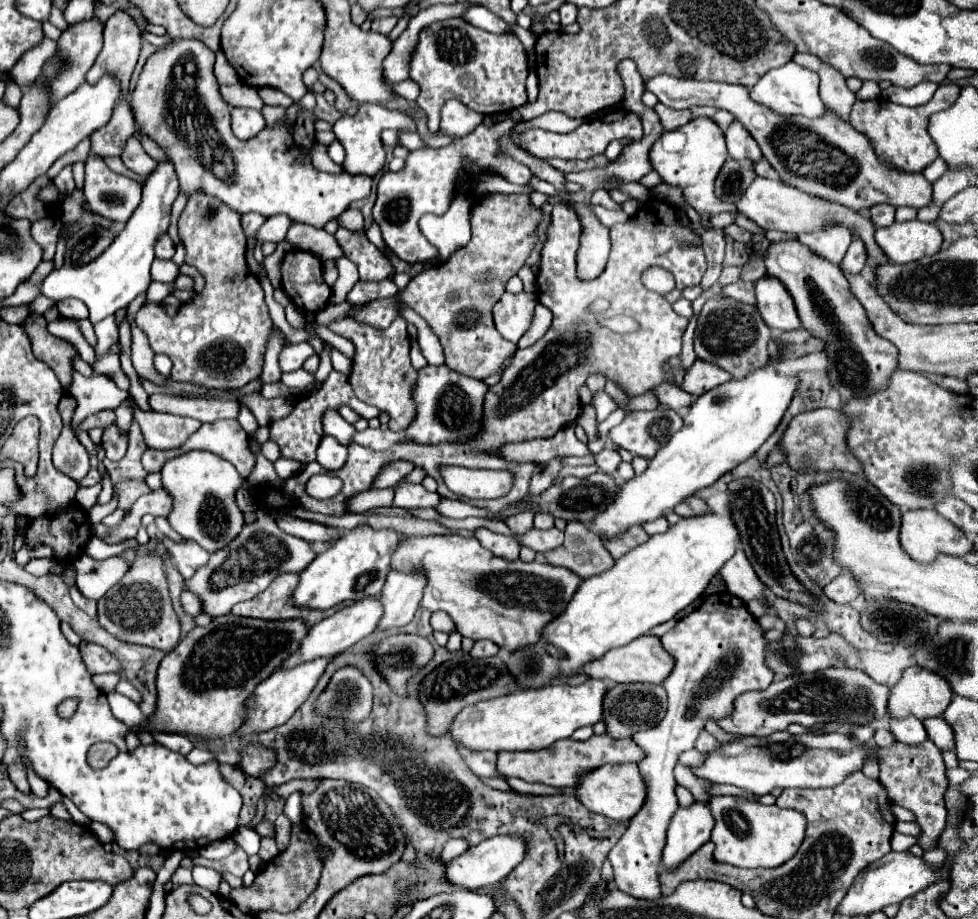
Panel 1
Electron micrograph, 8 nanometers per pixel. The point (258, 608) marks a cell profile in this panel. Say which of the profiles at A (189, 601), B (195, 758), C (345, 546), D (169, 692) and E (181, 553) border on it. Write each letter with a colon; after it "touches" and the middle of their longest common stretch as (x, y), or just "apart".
A: apart
B: apart
C: touches (290, 593)
D: touches (270, 620)
E: apart

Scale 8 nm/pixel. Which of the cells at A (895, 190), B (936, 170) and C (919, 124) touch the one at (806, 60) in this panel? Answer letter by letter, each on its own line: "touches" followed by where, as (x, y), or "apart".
A: touches (837, 114)
B: apart
C: touches (851, 108)

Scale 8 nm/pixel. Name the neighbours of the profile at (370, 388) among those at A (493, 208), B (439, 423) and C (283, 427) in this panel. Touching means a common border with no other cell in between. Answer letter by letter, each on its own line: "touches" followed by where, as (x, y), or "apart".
A: touches (371, 325)
B: touches (412, 404)
C: touches (361, 399)

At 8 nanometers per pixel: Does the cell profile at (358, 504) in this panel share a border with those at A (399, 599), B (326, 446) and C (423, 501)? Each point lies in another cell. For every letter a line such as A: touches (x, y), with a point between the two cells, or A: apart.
A: apart
B: apart
C: touches (394, 494)

